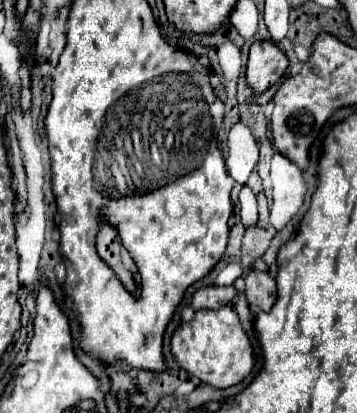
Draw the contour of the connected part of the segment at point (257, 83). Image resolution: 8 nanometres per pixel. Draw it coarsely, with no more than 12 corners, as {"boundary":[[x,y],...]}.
{"boundary":[[272,40],[250,46],[246,80],[256,94],[276,84],[288,58]]}

